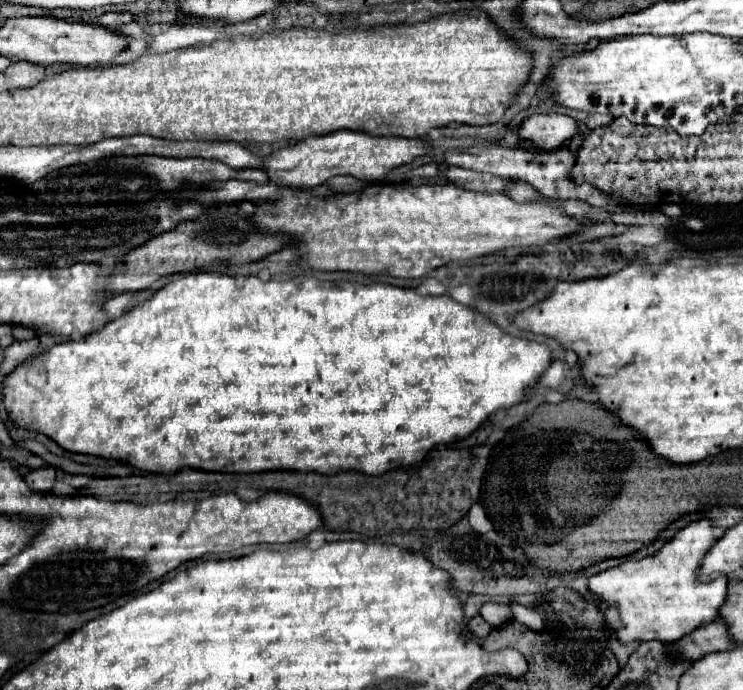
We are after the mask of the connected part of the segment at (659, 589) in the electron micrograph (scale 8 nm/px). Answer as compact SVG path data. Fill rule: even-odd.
M699 520L683 526L657 554L643 560L627 560L615 568L589 578L589 590L599 598L599 608L607 624L615 624L615 608L619 612L619 630L611 628L611 636L619 642L677 642L699 624L715 620L719 606L727 596L727 578L717 578L707 584L697 582L697 568L709 548L715 544L715 526L709 520Z

